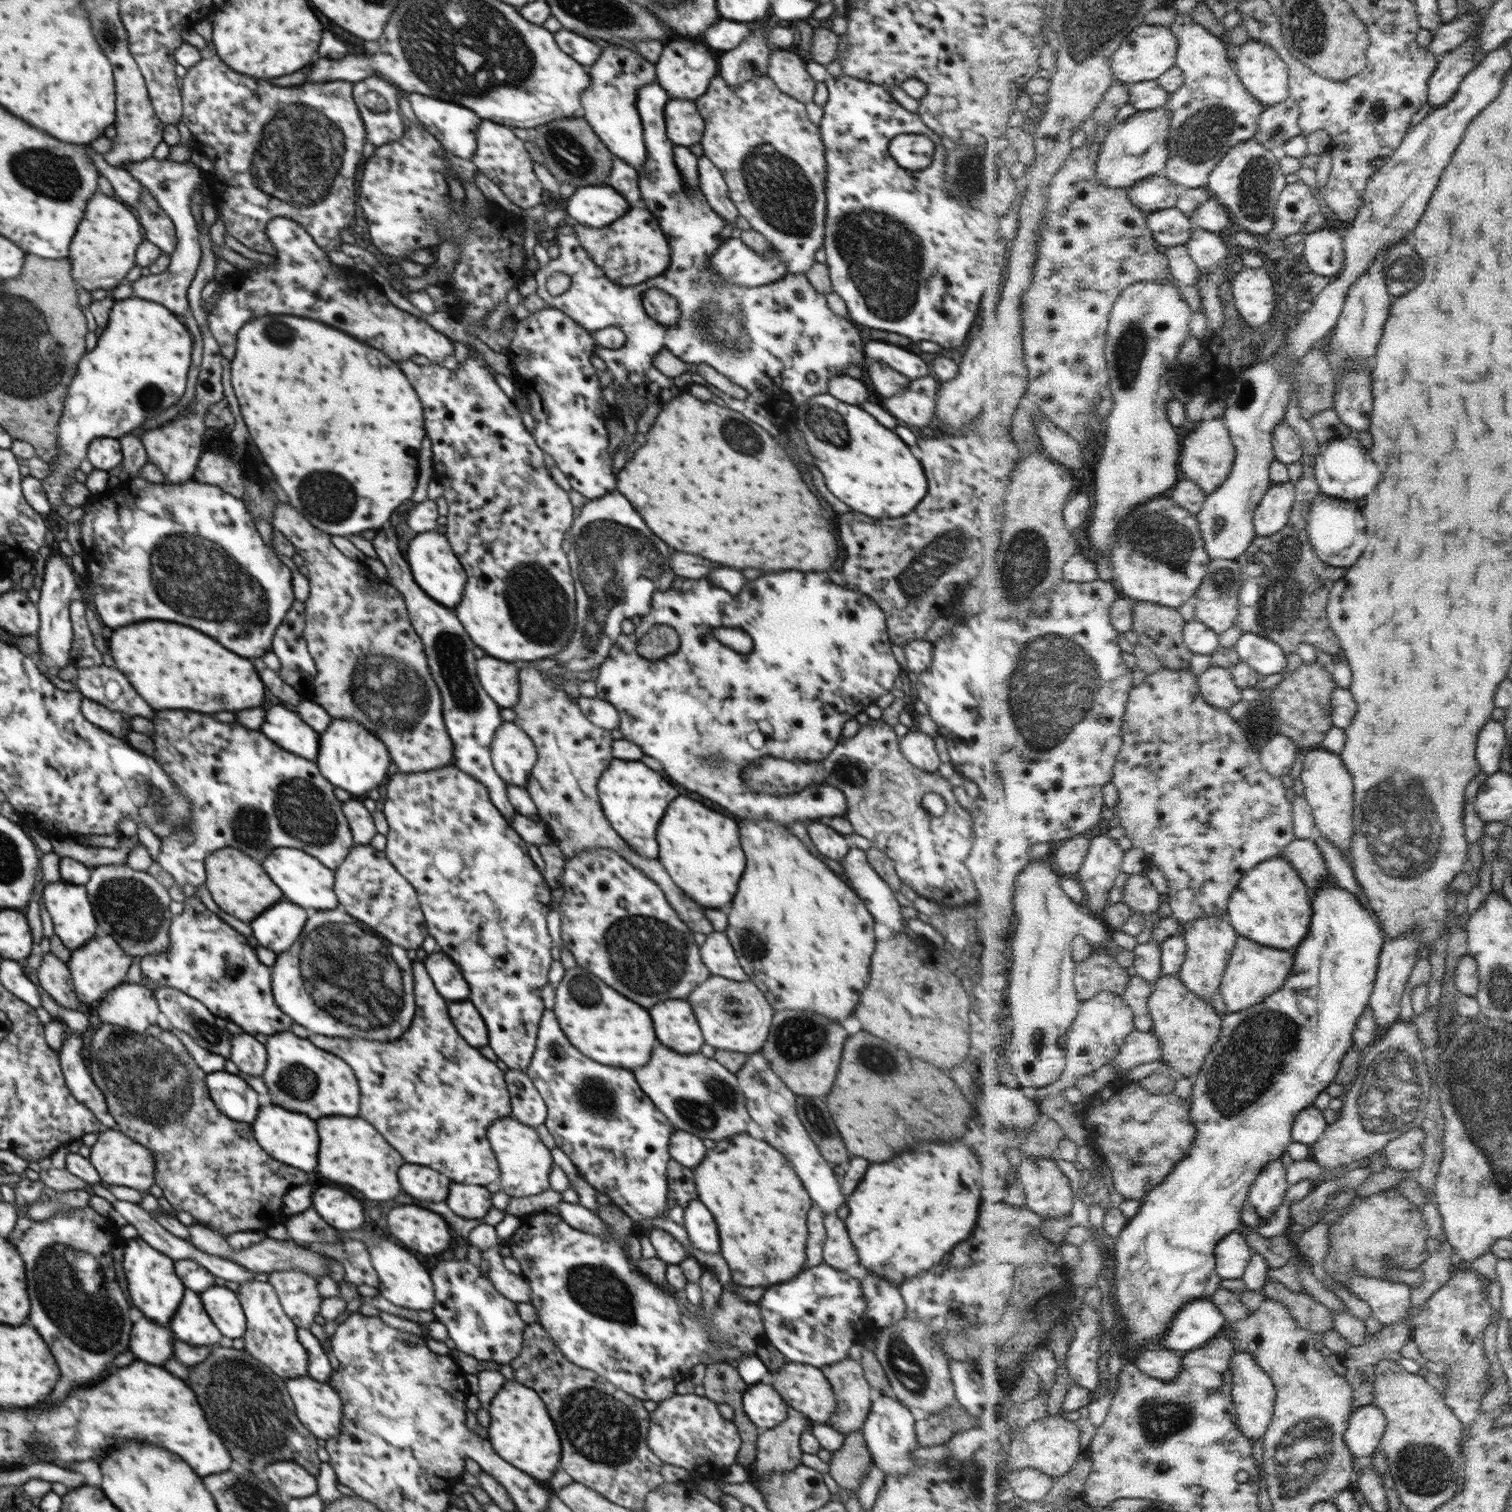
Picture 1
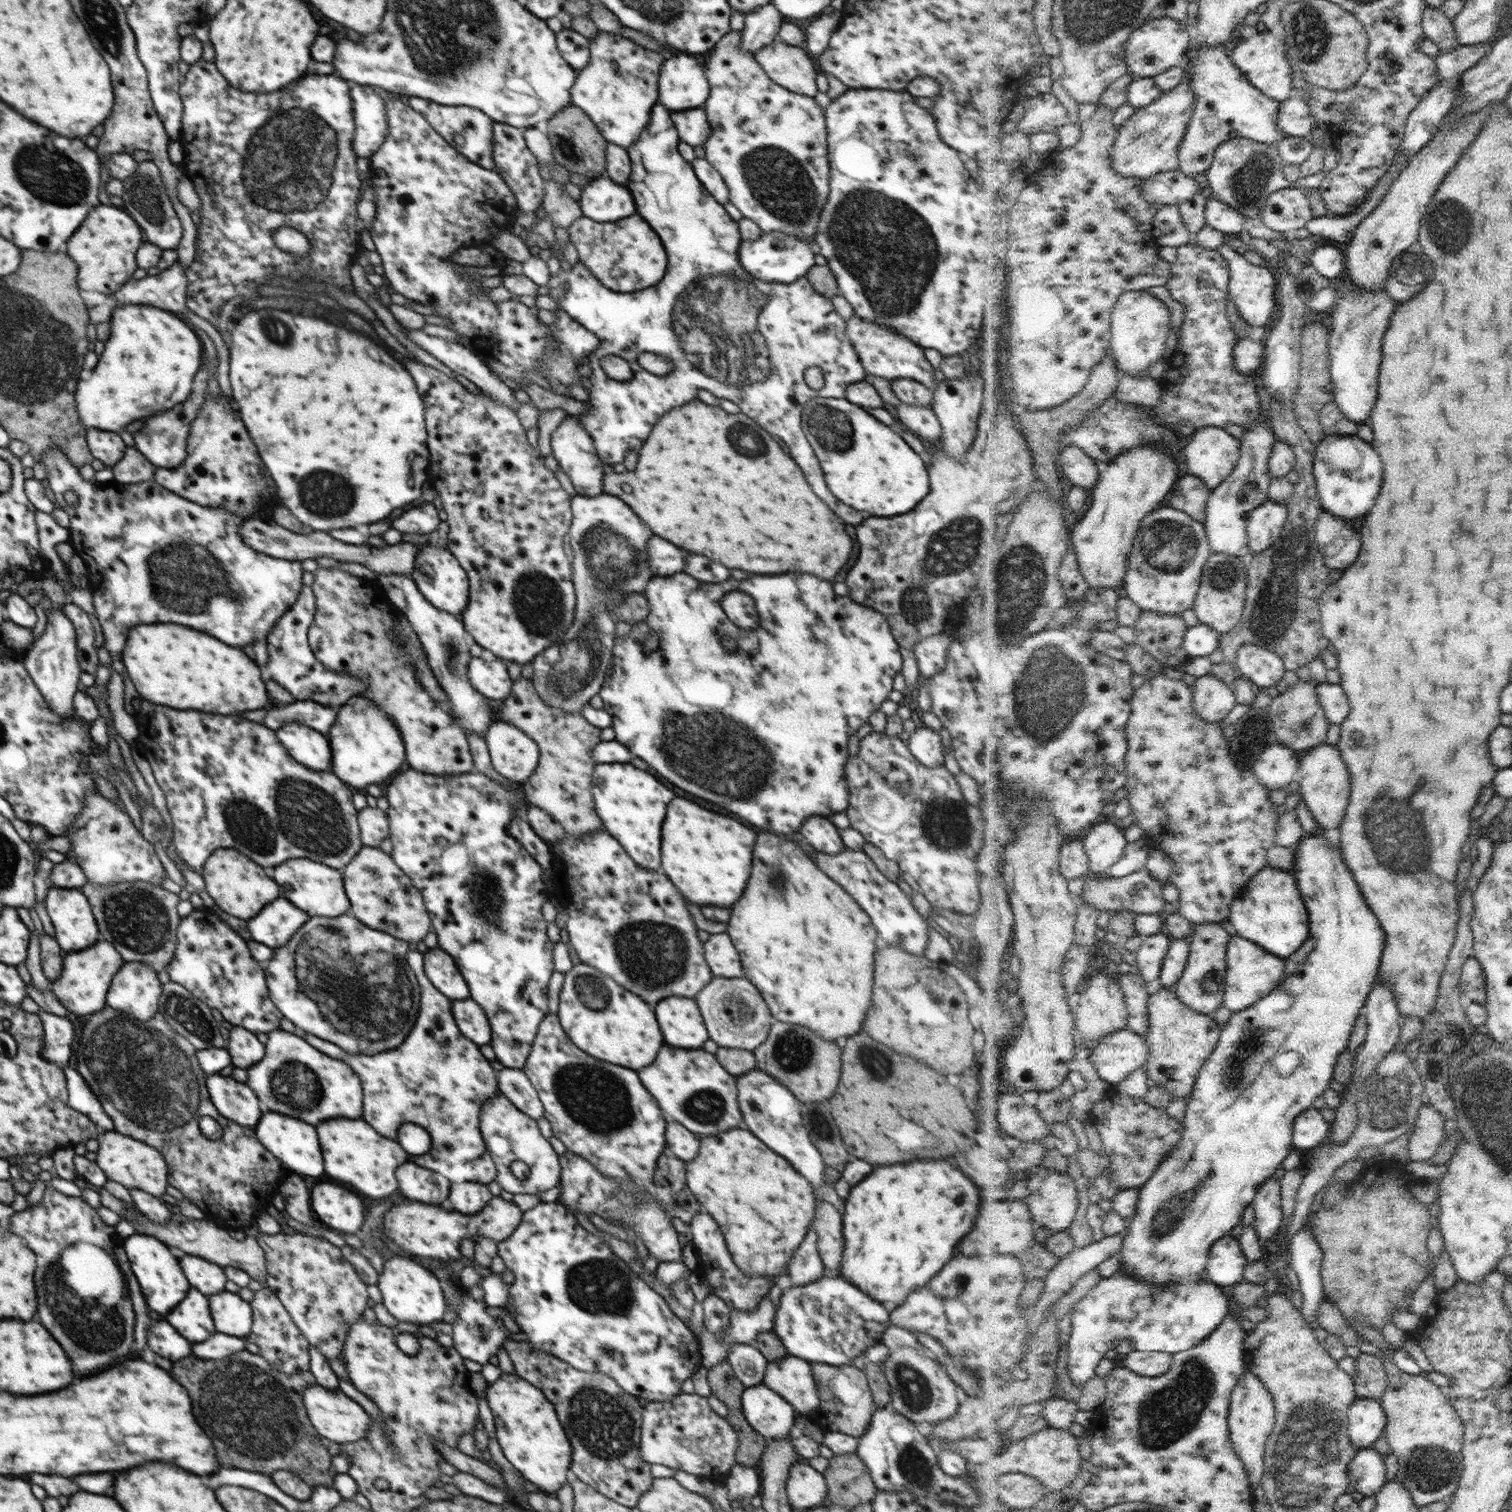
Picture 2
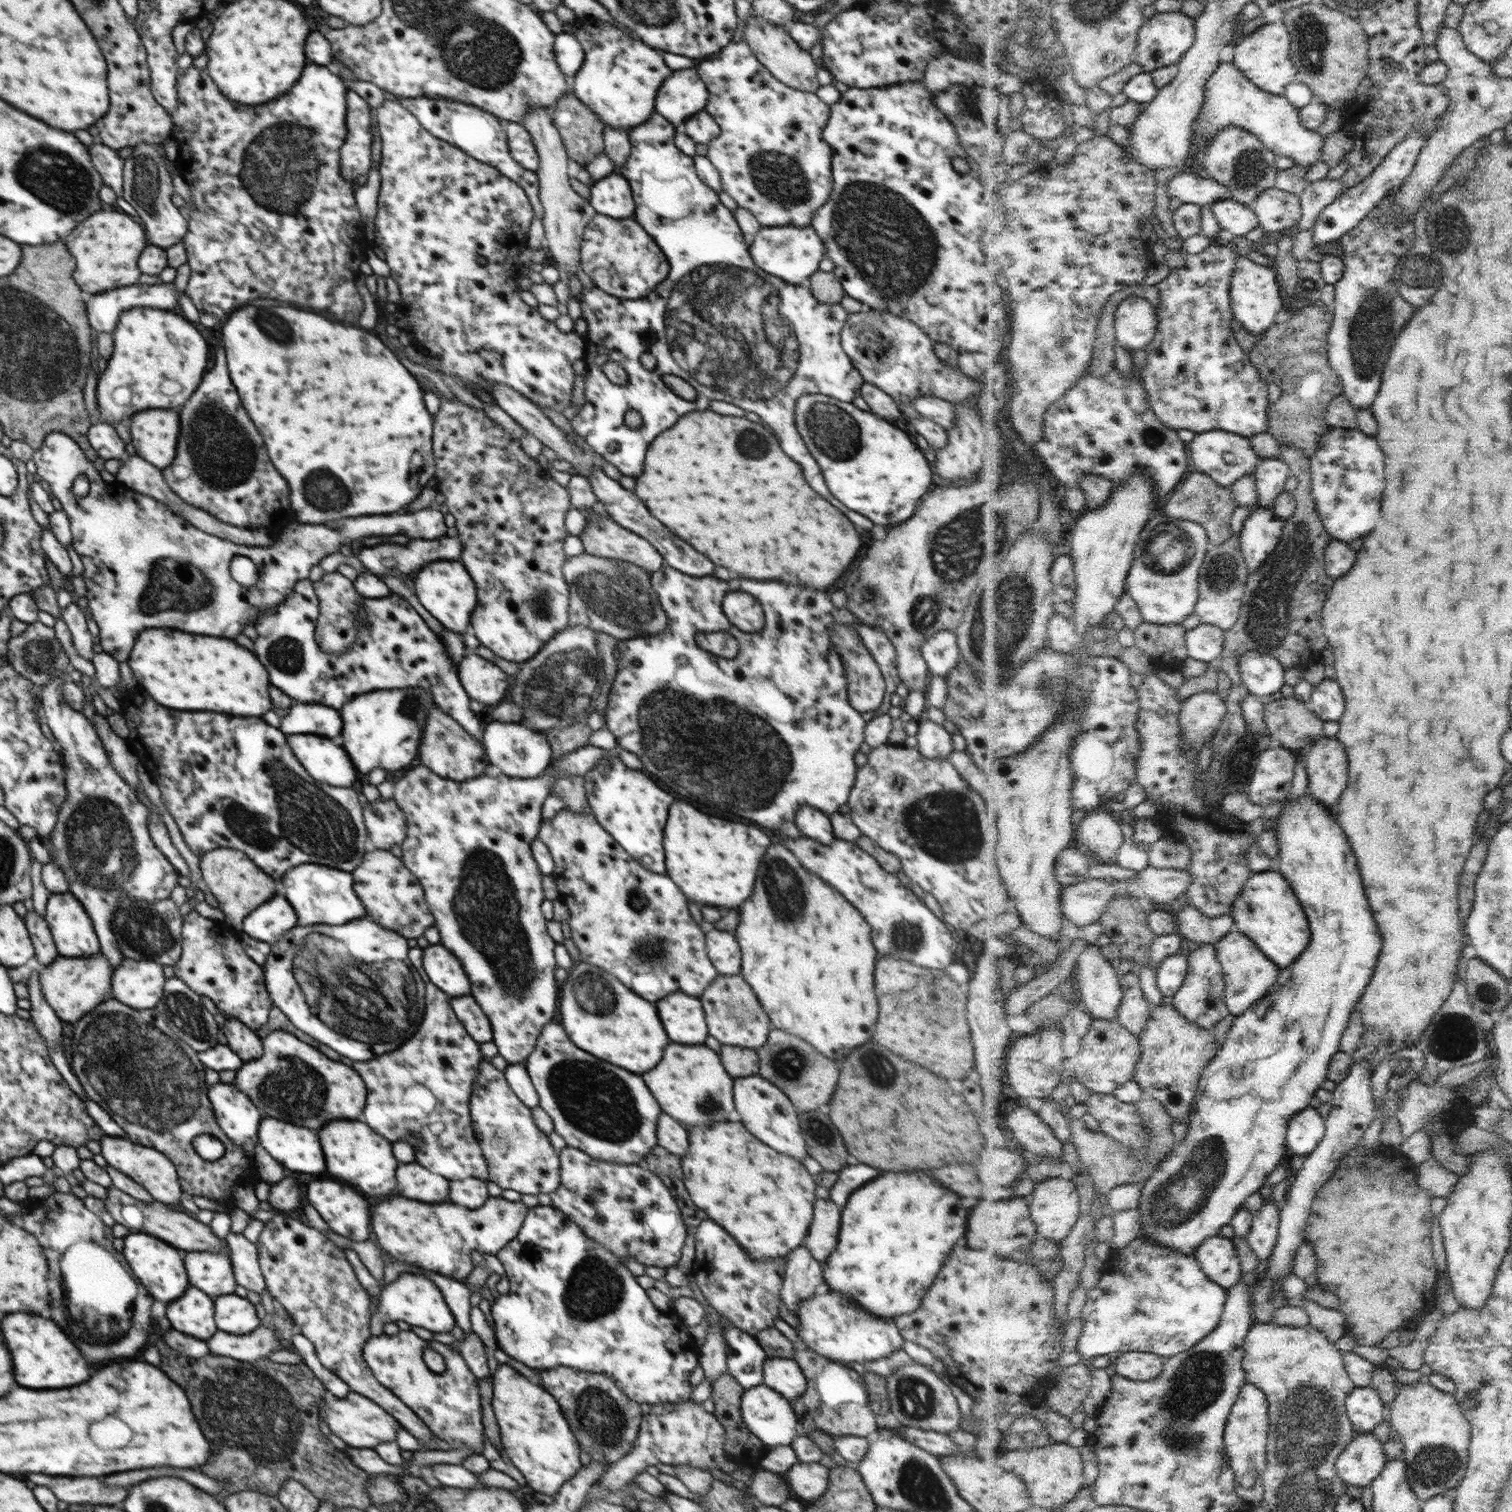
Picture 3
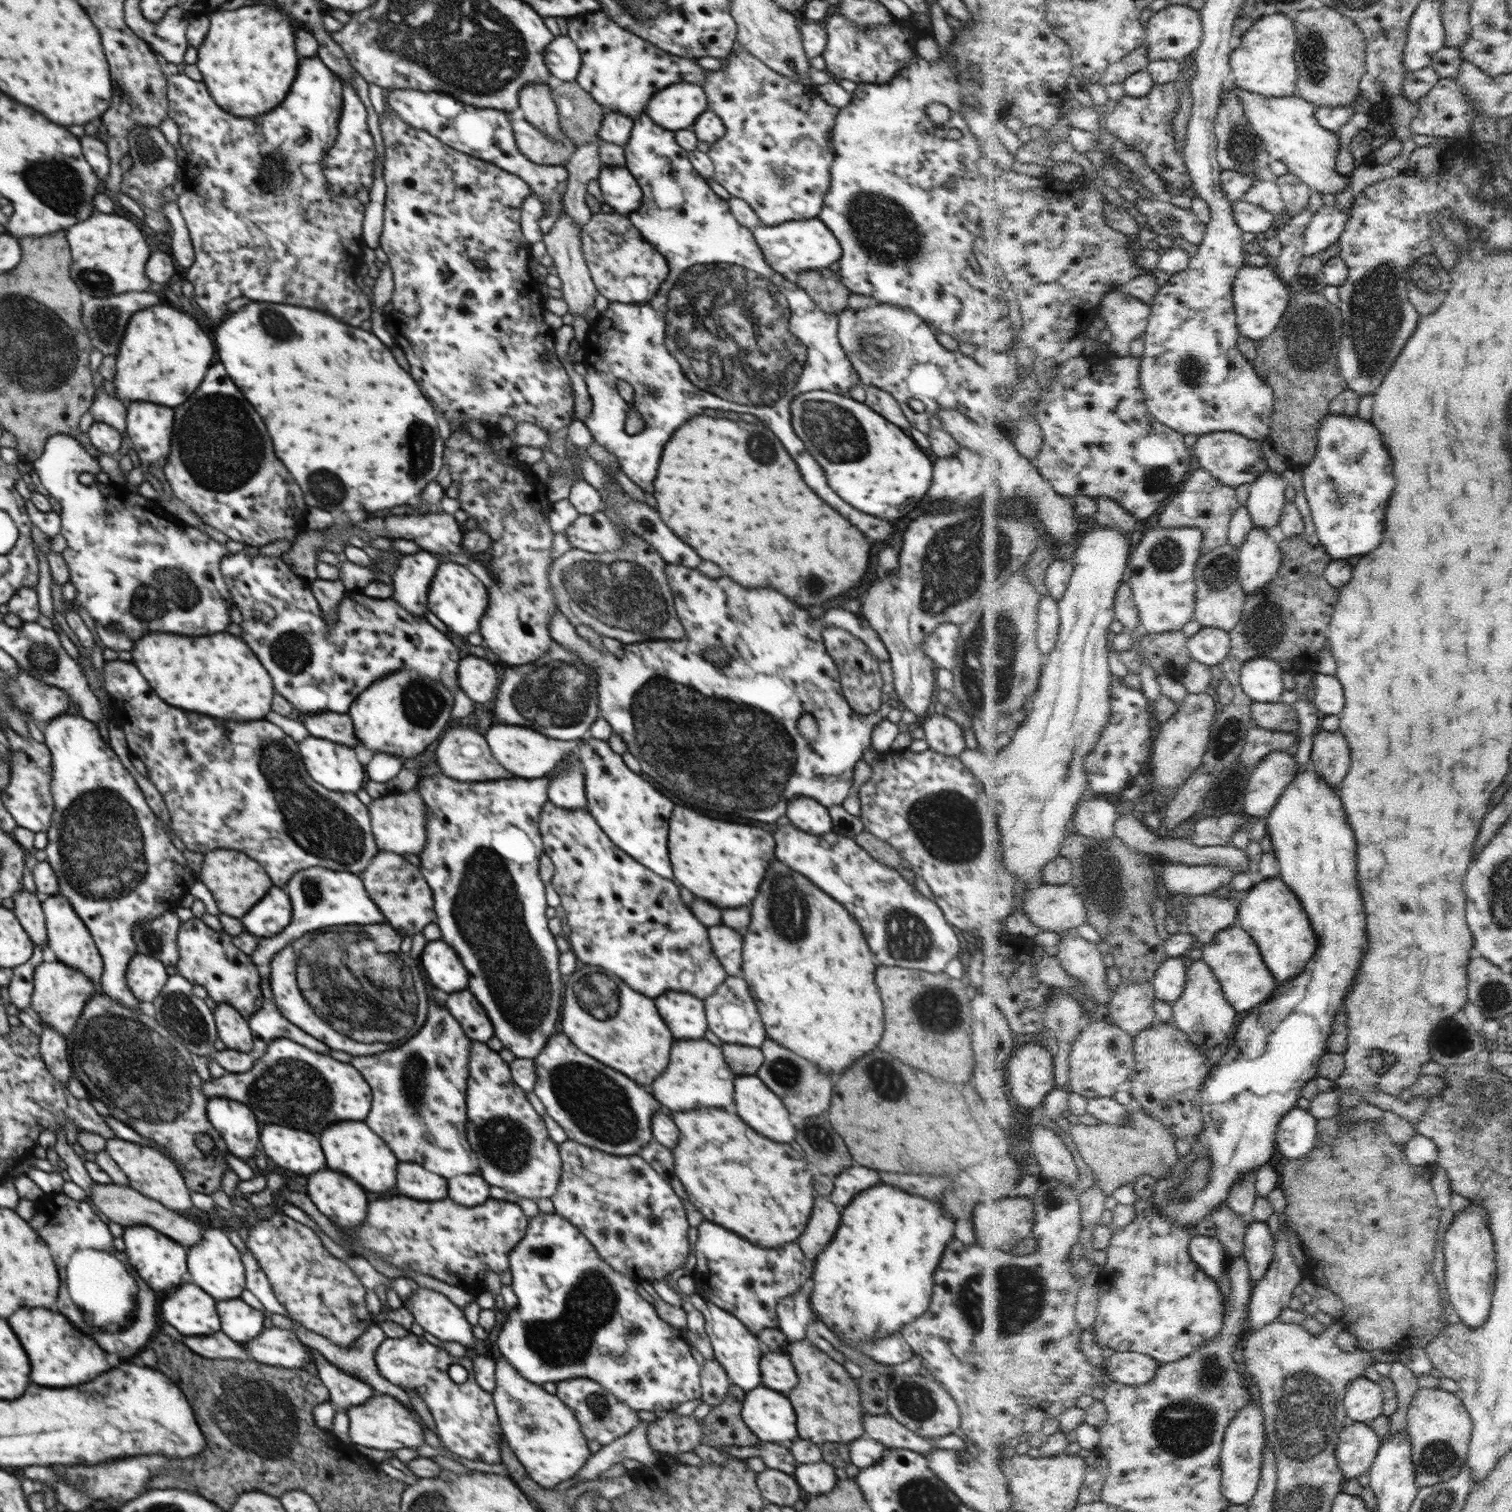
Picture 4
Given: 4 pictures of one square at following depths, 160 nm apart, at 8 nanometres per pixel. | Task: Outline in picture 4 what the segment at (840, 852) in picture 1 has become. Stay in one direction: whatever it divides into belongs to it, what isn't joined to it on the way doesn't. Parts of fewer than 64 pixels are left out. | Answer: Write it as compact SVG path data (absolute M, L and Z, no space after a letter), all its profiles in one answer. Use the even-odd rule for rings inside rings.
M797 798L787 806L785 814L791 824L803 832L820 836L832 832L829 810L812 798Z

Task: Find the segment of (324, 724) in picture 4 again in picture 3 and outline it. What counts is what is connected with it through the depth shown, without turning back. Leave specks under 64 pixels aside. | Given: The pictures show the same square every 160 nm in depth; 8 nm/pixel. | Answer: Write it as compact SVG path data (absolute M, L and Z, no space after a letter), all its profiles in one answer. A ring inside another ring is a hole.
M296 704L290 714L282 718L280 730L284 734L312 734L326 739L340 735L343 720L339 710L321 704Z

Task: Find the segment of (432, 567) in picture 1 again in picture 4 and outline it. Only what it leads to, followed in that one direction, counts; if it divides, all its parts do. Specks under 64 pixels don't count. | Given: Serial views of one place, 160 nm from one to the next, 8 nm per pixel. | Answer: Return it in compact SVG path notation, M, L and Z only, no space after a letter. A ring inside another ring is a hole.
M445 561L439 565L428 591L427 608L439 617L447 628L456 634L467 636L477 632L480 619L489 605L489 596L484 583L465 566Z

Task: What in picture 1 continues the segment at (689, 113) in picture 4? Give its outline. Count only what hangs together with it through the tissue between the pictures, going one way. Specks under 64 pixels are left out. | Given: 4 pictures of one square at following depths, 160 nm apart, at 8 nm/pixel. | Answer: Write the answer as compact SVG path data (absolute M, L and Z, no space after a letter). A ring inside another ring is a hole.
M671 37L655 64L657 82L671 98L696 100L707 92L711 79L718 74L718 64L703 41L688 42L686 38Z

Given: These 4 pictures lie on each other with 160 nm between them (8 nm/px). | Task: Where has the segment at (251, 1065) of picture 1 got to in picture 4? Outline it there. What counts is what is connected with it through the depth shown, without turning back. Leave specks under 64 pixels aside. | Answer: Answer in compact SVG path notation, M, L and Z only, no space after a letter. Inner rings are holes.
M217 1003L213 1019L217 1026L217 1038L226 1045L226 1049L245 1053L254 1048L248 1020L231 1004Z

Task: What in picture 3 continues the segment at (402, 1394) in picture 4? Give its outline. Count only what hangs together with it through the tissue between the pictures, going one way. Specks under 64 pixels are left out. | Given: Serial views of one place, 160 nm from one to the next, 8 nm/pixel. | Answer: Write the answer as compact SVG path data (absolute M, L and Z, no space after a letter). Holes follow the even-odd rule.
M233 1232L228 1233L225 1242L230 1248L229 1258L232 1262L236 1284L258 1294L268 1291L260 1270L255 1244L252 1244L242 1233L234 1234ZM410 1272L400 1273L397 1280L386 1284L381 1289L379 1303L376 1314L371 1316L371 1336L380 1336L383 1333L384 1324L397 1320L403 1320L412 1327L426 1328L432 1333L451 1333L452 1328L457 1326L450 1308L446 1306L442 1291L425 1275Z

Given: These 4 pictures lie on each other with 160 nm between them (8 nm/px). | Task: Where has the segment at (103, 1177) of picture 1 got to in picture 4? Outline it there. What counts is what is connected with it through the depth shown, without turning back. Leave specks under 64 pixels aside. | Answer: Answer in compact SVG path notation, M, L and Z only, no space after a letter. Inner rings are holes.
M114 1137L107 1139L105 1151L112 1157L112 1160L118 1163L122 1172L128 1177L129 1186L140 1194L157 1200L166 1208L180 1213L192 1208L190 1190L186 1186L183 1174L176 1168L172 1158L160 1150Z

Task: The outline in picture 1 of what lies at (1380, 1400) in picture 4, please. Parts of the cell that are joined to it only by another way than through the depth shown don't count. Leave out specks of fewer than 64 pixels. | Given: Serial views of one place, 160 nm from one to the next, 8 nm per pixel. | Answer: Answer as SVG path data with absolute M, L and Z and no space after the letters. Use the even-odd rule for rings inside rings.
M1371 1404L1370 1406L1360 1407L1354 1412L1351 1418L1351 1426L1346 1433L1347 1443L1353 1450L1356 1457L1373 1457L1382 1448L1384 1435L1387 1434L1389 1420L1387 1414L1381 1406Z

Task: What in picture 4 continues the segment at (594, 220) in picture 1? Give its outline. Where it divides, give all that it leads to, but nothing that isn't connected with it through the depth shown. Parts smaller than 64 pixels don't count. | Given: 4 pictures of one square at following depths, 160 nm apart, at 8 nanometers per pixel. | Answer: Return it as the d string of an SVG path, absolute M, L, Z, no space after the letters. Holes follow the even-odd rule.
M602 166L597 180L604 204L611 206L614 212L628 215L640 208L642 189L625 166Z

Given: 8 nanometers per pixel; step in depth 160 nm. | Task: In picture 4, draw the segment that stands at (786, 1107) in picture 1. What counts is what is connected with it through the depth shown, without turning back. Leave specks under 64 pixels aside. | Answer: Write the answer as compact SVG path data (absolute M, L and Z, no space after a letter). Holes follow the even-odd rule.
M739 1075L734 1080L733 1086L733 1099L736 1105L736 1114L748 1122L750 1128L754 1128L756 1132L760 1132L762 1136L766 1138L772 1138L774 1142L792 1142L794 1136L796 1136L796 1128L794 1128L794 1122L796 1119L793 1118L788 1112L786 1105L783 1100L776 1096L775 1092L772 1092L763 1080L756 1075Z

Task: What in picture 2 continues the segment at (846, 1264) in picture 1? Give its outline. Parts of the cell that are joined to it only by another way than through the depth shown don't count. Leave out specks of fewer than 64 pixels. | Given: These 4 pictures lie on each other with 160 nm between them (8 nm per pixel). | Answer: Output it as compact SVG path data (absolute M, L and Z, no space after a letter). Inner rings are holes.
M822 1202L816 1208L812 1228L818 1232L818 1253L824 1268L839 1270L844 1260L842 1217L832 1204Z

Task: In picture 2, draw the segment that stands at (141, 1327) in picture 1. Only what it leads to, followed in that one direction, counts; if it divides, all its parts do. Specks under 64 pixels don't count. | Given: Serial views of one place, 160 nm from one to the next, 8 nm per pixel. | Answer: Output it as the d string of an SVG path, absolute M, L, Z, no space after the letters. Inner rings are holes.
M156 1322L148 1330L148 1346L152 1352L168 1360L180 1360L192 1354L192 1344L184 1336L180 1336L168 1322Z

